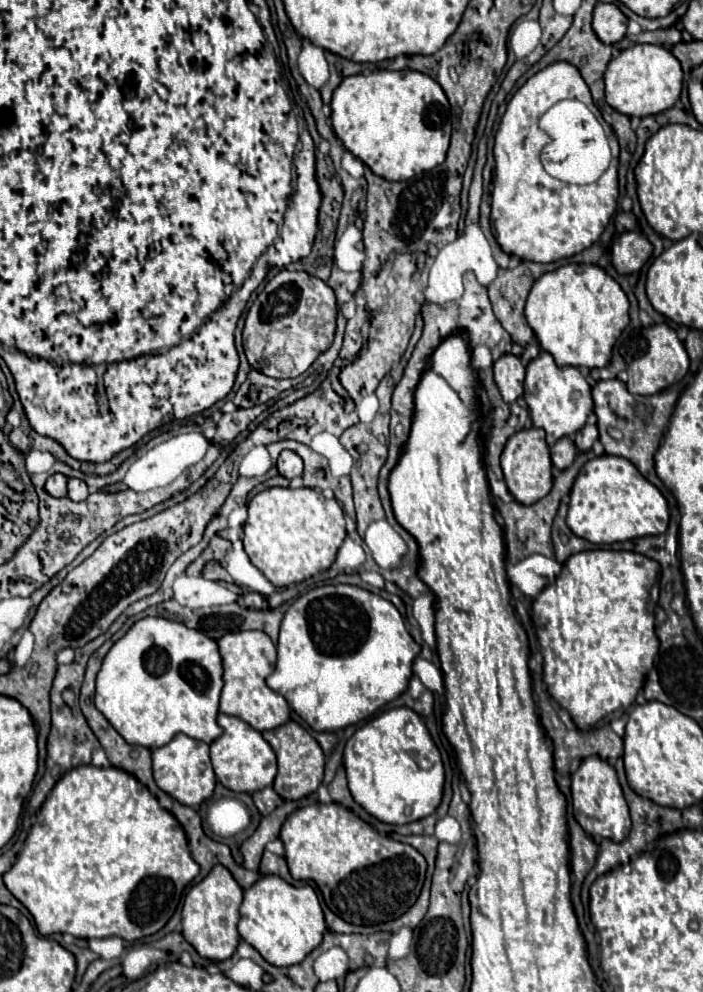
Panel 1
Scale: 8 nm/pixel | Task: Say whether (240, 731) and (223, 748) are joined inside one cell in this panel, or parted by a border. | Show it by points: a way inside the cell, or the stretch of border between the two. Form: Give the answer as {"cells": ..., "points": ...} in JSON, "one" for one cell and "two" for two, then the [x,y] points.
{"cells":"one","points":[[231,742]]}

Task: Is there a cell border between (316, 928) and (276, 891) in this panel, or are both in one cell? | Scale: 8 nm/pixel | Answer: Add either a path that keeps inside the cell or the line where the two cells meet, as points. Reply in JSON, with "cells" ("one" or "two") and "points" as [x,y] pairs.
{"cells":"one","points":[[295,914]]}

